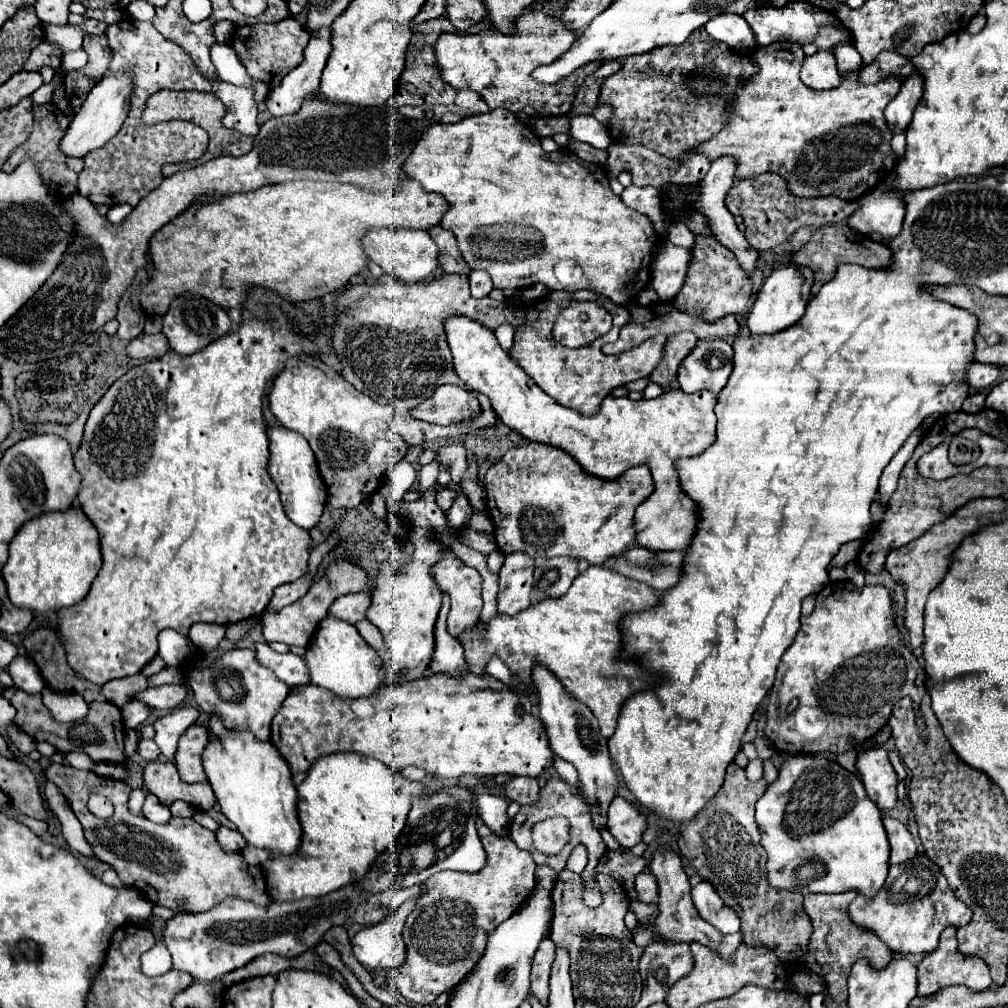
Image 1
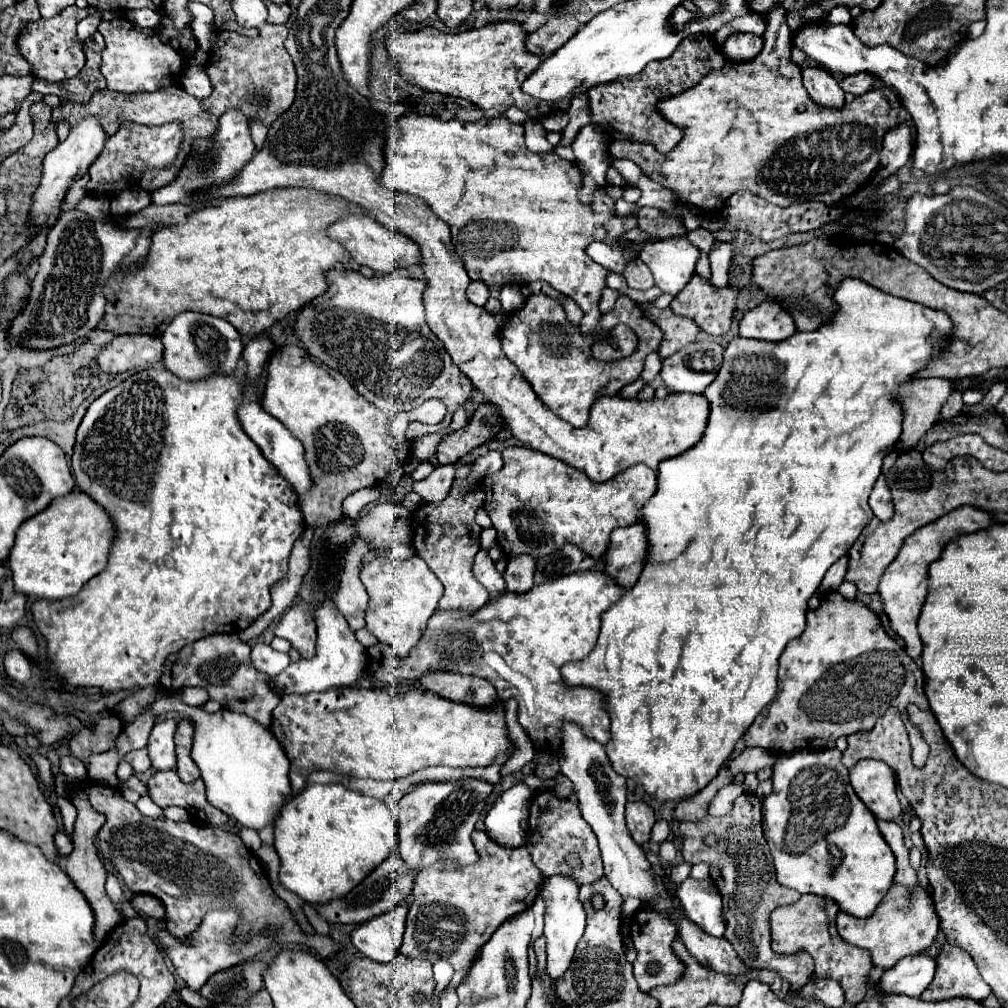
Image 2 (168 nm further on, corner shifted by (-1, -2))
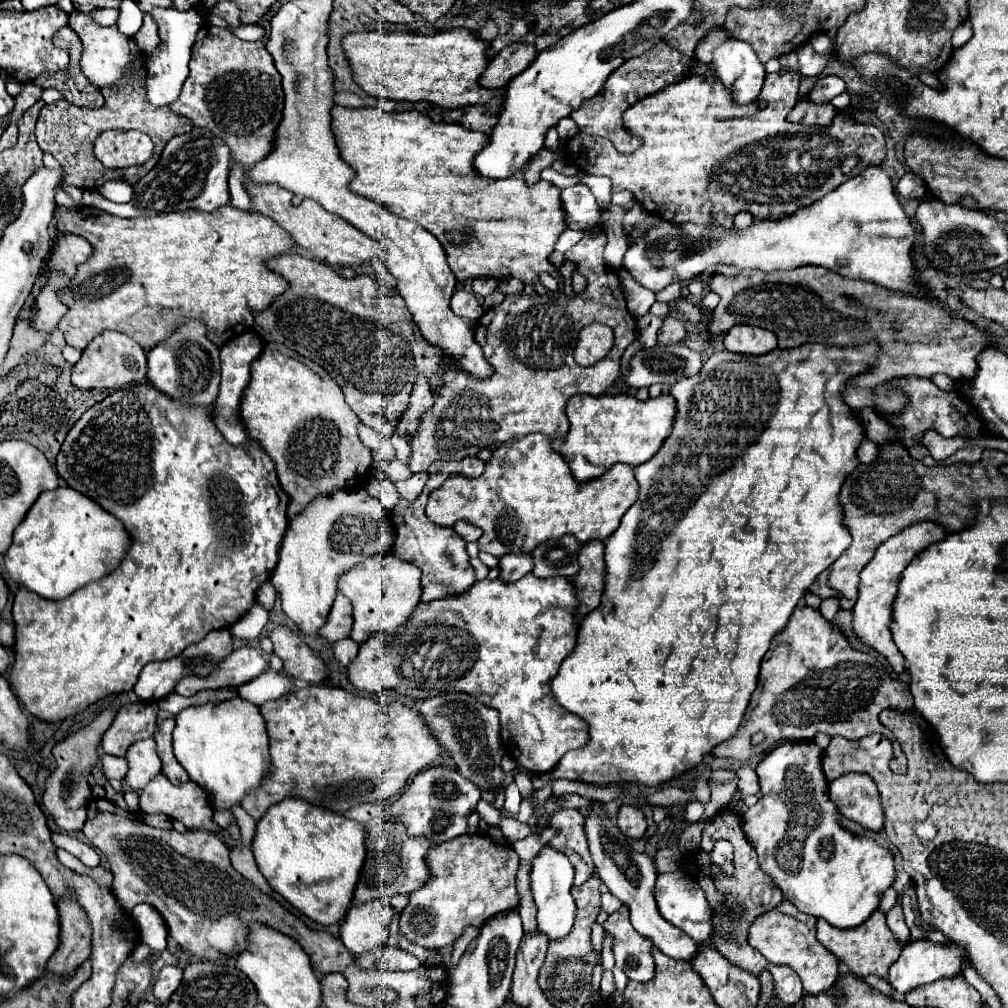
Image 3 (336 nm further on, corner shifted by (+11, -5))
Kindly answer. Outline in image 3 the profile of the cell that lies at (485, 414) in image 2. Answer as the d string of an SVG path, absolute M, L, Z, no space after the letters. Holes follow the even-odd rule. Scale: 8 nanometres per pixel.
M600 232L596 238L581 240L564 253L564 261L574 262L578 272L588 280L586 292L576 300L570 300L566 294L510 294L500 306L488 312L482 324L488 332L488 340L496 340L492 356L486 358L494 374L482 382L464 380L464 374L450 360L444 382L436 392L434 408L422 416L422 426L410 442L412 458L408 468L412 472L428 470L434 460L462 460L474 456L492 442L508 442L532 432L562 438L570 428L566 402L574 394L602 396L618 380L620 356L626 346L636 340L636 318L626 308L616 272L604 261L605 246L606 236ZM592 322L602 322L610 328L614 324L614 328L622 328L622 332L614 332L614 346L604 360L584 368L572 358L576 346L574 334Z

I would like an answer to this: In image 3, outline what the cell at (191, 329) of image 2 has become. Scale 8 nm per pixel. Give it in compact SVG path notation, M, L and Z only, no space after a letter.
M184 318L182 324L154 350L148 352L148 378L164 394L198 406L212 406L218 398L220 386L220 348L208 338L206 324L202 320Z

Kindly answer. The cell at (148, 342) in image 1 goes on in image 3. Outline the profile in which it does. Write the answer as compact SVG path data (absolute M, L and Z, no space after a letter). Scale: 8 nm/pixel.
M102 332L82 352L82 358L72 370L72 382L78 388L120 388L130 382L140 382L146 376L146 352L130 336L120 332Z

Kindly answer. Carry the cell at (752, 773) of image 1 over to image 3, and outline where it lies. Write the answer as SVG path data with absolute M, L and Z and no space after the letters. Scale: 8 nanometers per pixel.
M690 802L686 806L686 816L684 818L688 822L698 822L702 818L702 814L704 814L704 804L702 802Z

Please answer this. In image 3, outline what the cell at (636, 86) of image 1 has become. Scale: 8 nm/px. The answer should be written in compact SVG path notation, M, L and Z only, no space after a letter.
M660 40L650 52L636 56L632 60L628 60L622 68L614 70L610 74L610 80L606 80L602 92L590 100L586 100L586 104L582 104L582 108L578 108L578 112L574 112L574 116L570 116L578 128L586 134L594 134L594 136L602 136L608 138L620 152L634 152L640 144L642 138L630 134L630 130L626 130L622 114L636 104L640 98L646 98L674 82L680 82L688 72L682 70L690 70L694 64L694 58L688 60L688 56L682 56L680 52L674 52L674 48L670 48L664 40Z

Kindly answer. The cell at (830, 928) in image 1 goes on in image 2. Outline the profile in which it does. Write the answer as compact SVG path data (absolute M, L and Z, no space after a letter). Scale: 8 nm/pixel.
M802 895L794 905L776 907L770 915L772 949L774 953L786 953L786 955L798 951L810 953L816 963L816 977L838 981L846 993L846 1003L858 1005L868 991L866 981L868 981L868 973L872 971L872 961L870 961L870 953L846 943L836 933L836 925L834 925L836 913L838 907L832 901L814 895Z

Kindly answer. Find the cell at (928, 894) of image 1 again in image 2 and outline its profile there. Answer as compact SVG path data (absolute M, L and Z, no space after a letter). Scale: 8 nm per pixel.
M892 885L892 889L886 893L878 909L868 919L856 919L846 913L838 913L836 917L836 931L838 935L848 941L850 945L862 947L870 953L870 959L874 967L886 971L892 965L896 965L902 957L924 953L932 941L938 935L938 915L934 911L934 901L922 887L910 891L902 885Z

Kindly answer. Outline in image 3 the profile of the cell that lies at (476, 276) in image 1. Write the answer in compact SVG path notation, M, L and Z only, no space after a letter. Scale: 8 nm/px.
M458 290L452 296L452 304L450 304L452 312L470 320L478 320L484 314L484 308L480 306L478 298L474 292L466 292L466 290Z

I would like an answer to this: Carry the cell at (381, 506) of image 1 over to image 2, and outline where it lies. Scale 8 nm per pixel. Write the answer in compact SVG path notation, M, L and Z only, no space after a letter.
M356 541L356 545L350 547L350 551L346 553L346 563L344 563L344 573L340 577L340 585L336 593L332 595L352 631L358 631L366 625L364 613L368 607L368 593L358 577L360 567L362 567L362 557L366 555L366 551L368 547L364 541Z

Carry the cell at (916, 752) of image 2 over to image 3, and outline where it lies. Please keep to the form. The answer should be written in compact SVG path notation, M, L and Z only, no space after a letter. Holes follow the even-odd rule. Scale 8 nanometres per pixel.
M796 608L786 628L774 636L768 654L762 659L757 688L748 708L748 716L740 724L736 736L712 750L716 756L750 760L768 754L778 742L806 742L818 732L848 740L880 732L898 752L898 760L892 760L890 768L896 774L904 774L908 768L906 754L892 736L892 730L880 724L878 716L884 708L912 710L910 686L892 678L870 654L852 648L842 628L826 620L818 608ZM758 730L766 734L766 740L754 746L752 734Z

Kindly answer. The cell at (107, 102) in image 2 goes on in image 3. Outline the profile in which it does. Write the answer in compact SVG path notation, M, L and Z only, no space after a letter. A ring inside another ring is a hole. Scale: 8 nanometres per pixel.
M146 70L131 71L127 73L118 84L110 88L102 88L100 92L104 94L104 106L90 110L90 108L80 108L74 106L66 100L58 100L54 104L46 104L40 112L38 124L36 124L36 138L42 150L48 150L54 154L54 158L64 164L64 184L74 184L78 188L86 190L96 190L100 188L106 180L126 180L130 186L134 186L148 170L154 168L158 162L164 146L168 144L170 138L178 134L190 132L194 126L188 118L174 114L168 106L154 108L146 100ZM104 130L140 130L146 132L154 140L154 156L146 164L126 168L126 170L106 170L94 156L92 146L94 140L104 132Z

